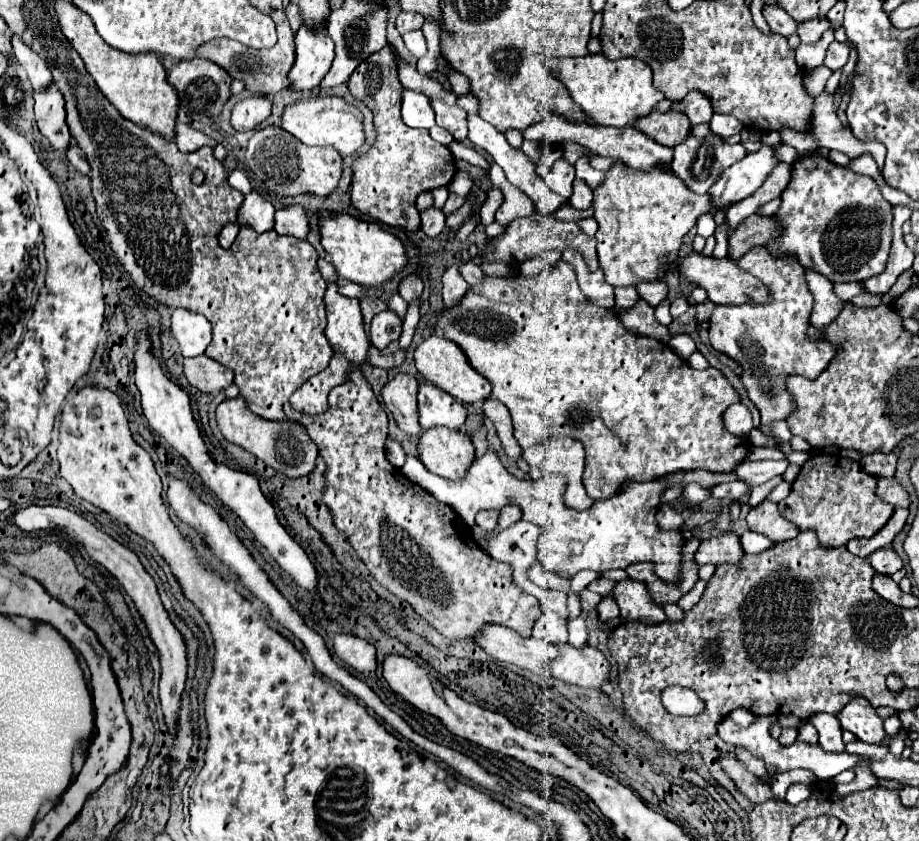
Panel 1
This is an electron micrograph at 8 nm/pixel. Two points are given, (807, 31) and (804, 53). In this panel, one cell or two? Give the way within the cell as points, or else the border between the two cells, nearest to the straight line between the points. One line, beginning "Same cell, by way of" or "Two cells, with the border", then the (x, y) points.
Two cells, with the border (801, 42), (805, 44), (814, 44), (816, 43), (816, 41), (820, 40), (820, 37), (822, 37), (822, 35), (828, 29), (831, 28)

